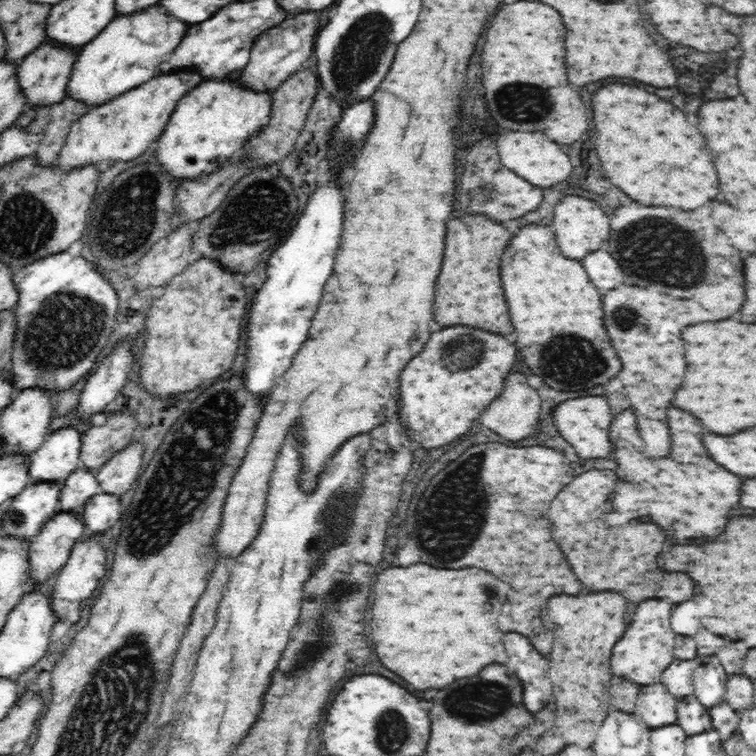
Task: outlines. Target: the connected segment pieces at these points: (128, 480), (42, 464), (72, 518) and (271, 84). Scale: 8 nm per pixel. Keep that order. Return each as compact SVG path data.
M133 441L116 456L112 456L95 473L102 492L116 495L128 492L142 470L142 459L143 446Z
M74 427L56 429L50 433L44 444L29 456L27 469L30 484L62 484L72 471L82 466L80 447L80 434Z
M74 510L74 512L56 512L42 530L33 538L30 538L28 560L30 563L31 582L42 584L50 578L54 578L70 556L72 548L85 536L85 524L83 521L82 510Z
M302 12L284 19L279 26L272 27L256 38L250 51L250 60L244 68L234 73L232 79L250 90L274 92L284 80L302 70L306 61L315 52L316 35L319 33L320 20L315 12Z

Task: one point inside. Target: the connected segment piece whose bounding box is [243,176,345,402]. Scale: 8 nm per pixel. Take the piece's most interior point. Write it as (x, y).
(281, 314)

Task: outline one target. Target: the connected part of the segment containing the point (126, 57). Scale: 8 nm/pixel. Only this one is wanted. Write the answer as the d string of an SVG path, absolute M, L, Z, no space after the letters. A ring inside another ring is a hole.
M161 3L116 16L96 38L80 49L67 84L67 96L89 108L120 96L160 74L159 66L186 36L188 24L171 16Z

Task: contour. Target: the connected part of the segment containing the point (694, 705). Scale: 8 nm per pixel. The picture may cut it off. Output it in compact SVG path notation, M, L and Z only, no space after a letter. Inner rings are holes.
M692 694L679 698L677 722L687 736L712 731L713 724L708 709Z

